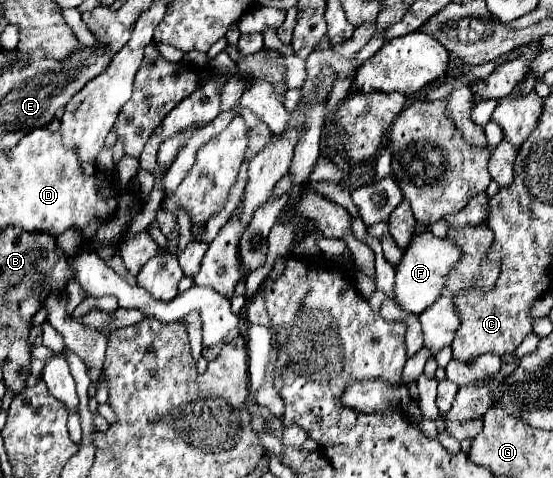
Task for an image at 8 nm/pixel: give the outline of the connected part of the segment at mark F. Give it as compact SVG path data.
M425 231L413 237L407 247L401 263L397 265L397 283L395 283L395 301L401 309L421 315L445 289L447 273L455 267L455 263L463 257L461 247L451 239L439 239L433 233Z

